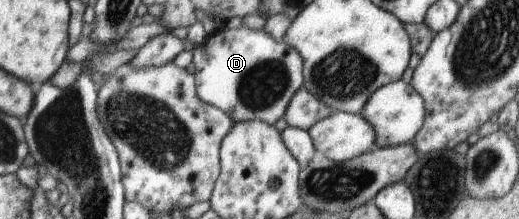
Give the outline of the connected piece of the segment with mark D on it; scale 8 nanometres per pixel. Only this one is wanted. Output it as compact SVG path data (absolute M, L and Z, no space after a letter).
M244 25L233 29L223 26L217 34L206 35L203 44L194 47L192 52L190 68L195 77L199 98L225 112L234 123L261 120L274 125L284 116L293 94L304 86L303 60L297 50L283 41L274 40L264 29L253 30Z

